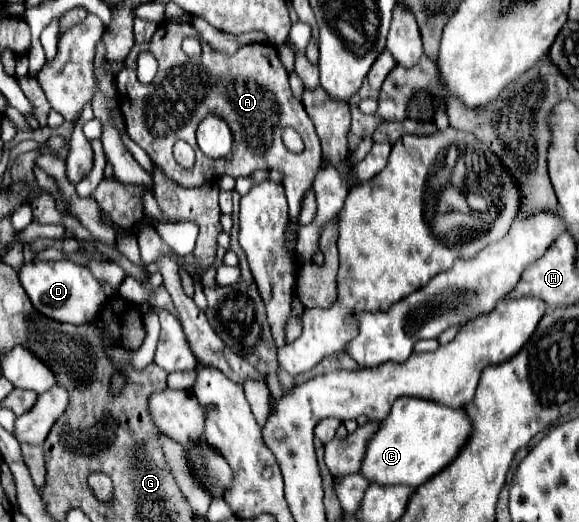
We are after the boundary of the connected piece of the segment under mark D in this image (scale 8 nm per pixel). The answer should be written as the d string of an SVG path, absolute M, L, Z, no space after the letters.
M55 260L55 262L25 262L19 270L21 286L25 288L31 304L37 312L47 318L69 322L69 324L89 324L95 314L107 302L99 282L91 276L91 272L75 264L71 260Z

